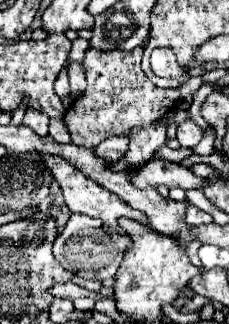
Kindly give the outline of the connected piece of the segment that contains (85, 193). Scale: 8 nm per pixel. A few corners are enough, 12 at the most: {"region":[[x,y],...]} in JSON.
{"region":[[41,152],[71,212],[119,228],[129,216],[149,222],[73,164]]}

